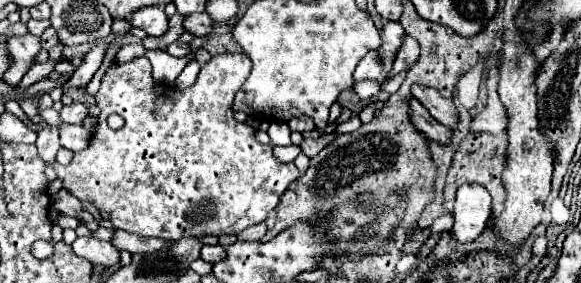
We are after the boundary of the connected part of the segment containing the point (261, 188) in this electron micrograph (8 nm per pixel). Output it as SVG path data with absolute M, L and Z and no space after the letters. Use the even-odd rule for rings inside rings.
M220 53L200 69L192 87L178 91L172 85L162 85L152 79L152 65L146 57L112 63L96 95L100 117L90 145L74 153L70 165L52 163L56 177L62 181L62 189L70 191L80 201L92 201L98 211L110 213L110 221L118 229L166 241L176 241L184 235L220 237L262 223L300 173L294 163L276 161L272 147L256 143L254 131L234 119L234 93L246 81L250 69L252 63L244 53ZM112 113L118 113L126 121L118 131L108 127L106 119Z

